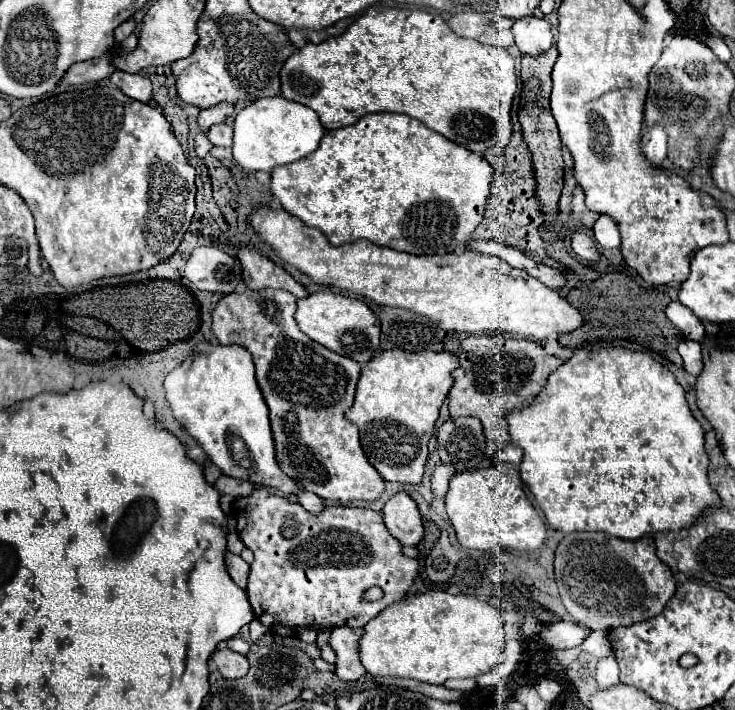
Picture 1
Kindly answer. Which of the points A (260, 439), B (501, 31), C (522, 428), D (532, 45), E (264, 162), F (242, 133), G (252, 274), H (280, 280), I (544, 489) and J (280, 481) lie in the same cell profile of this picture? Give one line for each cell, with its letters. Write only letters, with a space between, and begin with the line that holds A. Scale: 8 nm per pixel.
A J
B
C I
D
E F
G H

